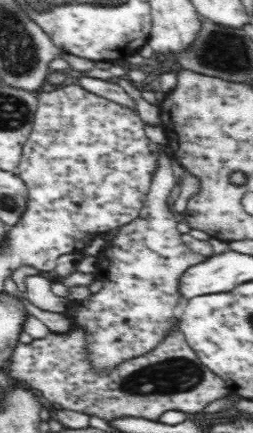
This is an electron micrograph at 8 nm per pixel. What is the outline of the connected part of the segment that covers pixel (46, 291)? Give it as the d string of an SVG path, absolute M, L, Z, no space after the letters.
M43 273L28 276L25 280L25 298L36 305L36 308L47 310L48 312L66 314L72 306L73 301L53 294L52 281L53 279L50 276Z

